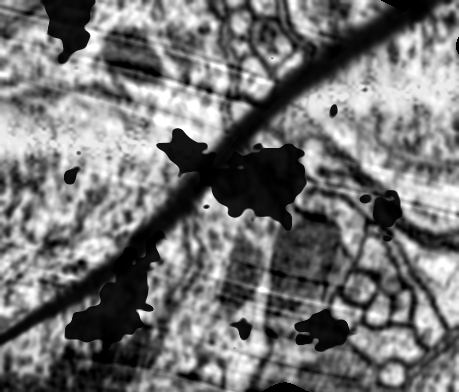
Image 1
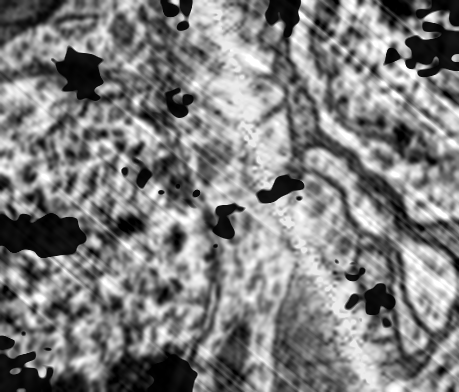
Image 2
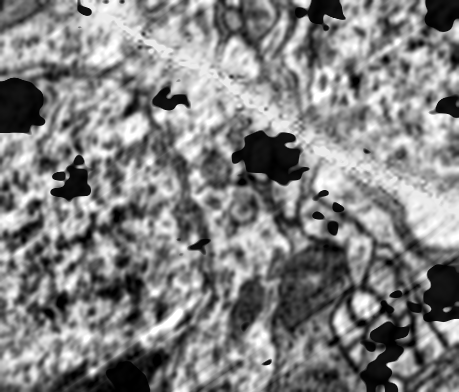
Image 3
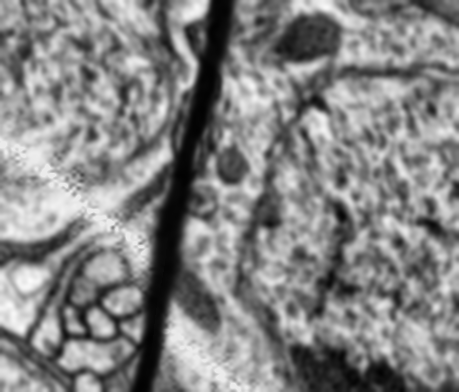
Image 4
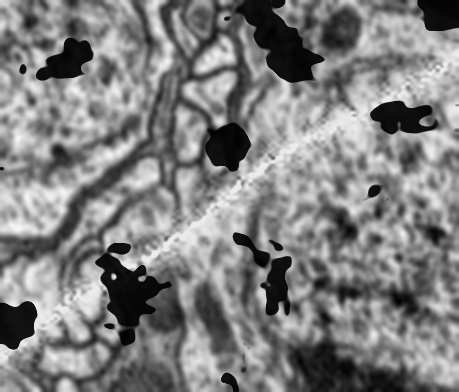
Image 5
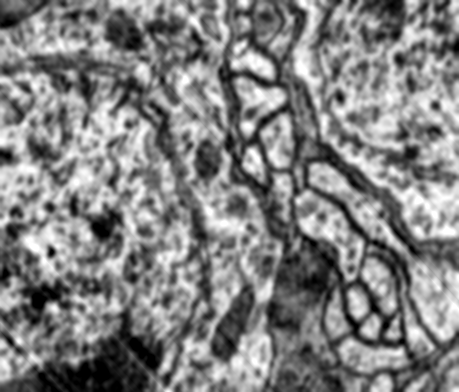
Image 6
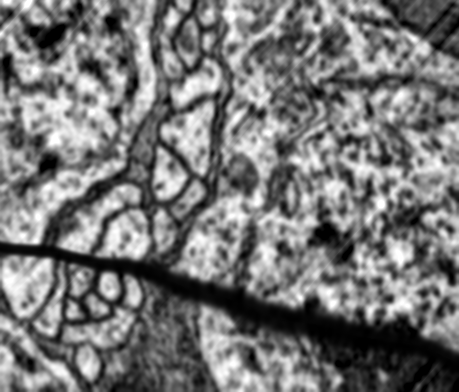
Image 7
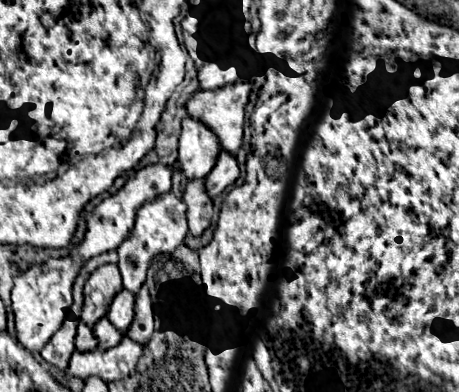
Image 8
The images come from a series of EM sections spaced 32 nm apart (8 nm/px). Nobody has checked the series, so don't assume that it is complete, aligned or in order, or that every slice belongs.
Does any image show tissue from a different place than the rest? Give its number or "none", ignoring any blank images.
none

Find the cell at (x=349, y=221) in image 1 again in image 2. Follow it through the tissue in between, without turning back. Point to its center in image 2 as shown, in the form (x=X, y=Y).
(x=319, y=207)

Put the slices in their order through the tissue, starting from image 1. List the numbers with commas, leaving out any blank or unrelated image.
1, 4, 3, 5, 6, 8, 7, 2

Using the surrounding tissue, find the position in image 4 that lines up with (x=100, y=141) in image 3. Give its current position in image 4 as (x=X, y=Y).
(x=357, y=138)

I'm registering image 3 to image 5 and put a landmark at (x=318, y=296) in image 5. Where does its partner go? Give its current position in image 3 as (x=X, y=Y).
(x=140, y=296)

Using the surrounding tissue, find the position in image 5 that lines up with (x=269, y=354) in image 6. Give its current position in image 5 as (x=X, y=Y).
(x=181, y=359)

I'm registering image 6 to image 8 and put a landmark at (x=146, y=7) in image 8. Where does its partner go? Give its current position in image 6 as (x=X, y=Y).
(x=325, y=3)

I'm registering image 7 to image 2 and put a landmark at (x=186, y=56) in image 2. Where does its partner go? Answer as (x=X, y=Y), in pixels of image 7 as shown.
(x=273, y=60)

